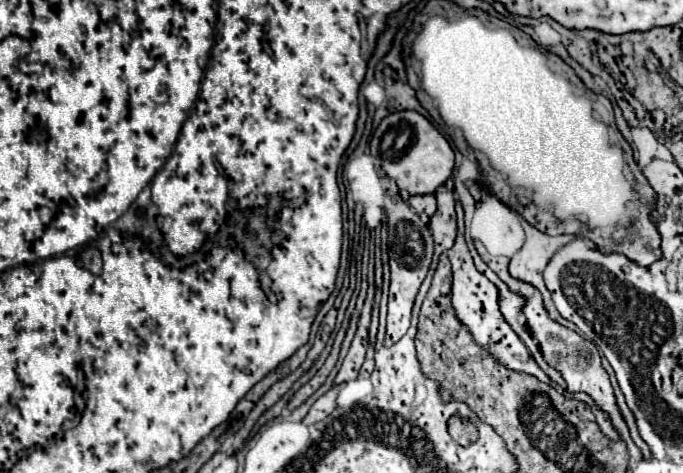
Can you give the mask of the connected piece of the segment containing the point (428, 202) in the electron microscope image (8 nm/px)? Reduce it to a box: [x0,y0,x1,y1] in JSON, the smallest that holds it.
[409,196,437,216]

